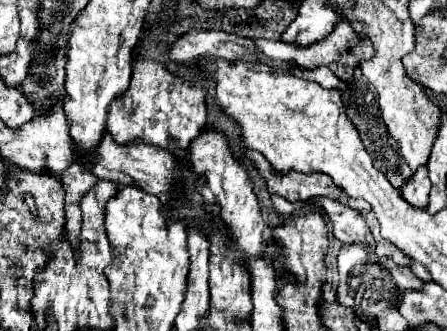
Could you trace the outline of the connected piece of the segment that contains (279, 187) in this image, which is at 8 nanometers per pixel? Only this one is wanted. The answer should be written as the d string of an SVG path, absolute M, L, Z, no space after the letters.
M246 150L244 156L254 164L258 174L266 180L270 194L280 194L290 202L300 202L300 200L308 200L316 196L328 196L358 211L370 209L370 205L365 200L348 198L326 174L310 174L310 176L298 174L298 172L280 174L272 168L272 164L260 152Z

